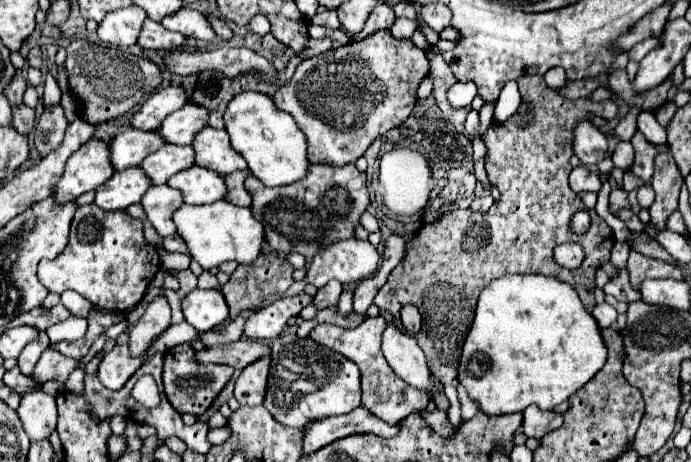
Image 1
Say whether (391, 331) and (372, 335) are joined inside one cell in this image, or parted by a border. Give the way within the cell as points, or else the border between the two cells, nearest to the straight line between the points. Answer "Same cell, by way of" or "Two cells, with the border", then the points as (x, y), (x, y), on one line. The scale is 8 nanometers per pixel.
Two cells, with the border (388, 324), (383, 333), (381, 345), (388, 364), (404, 382), (407, 382), (414, 388), (419, 388), (430, 396)

